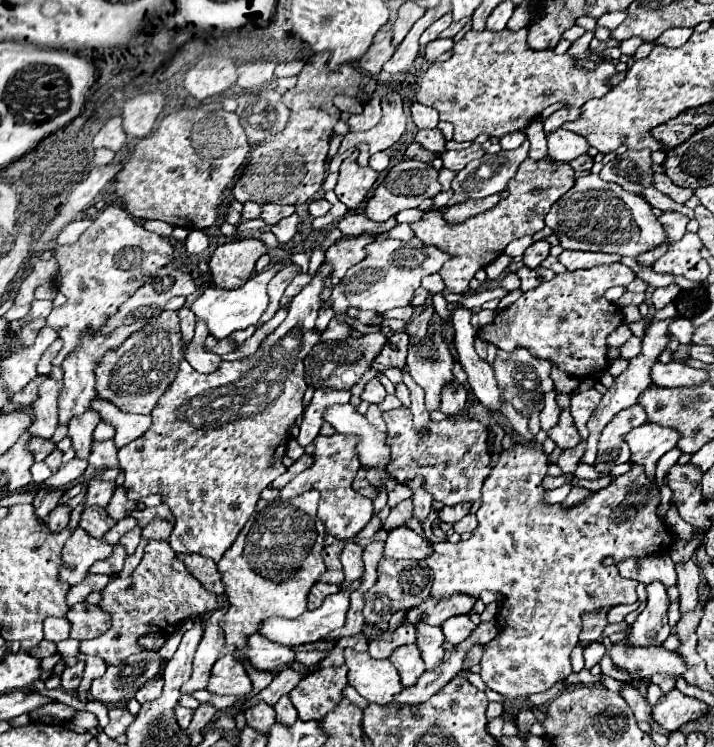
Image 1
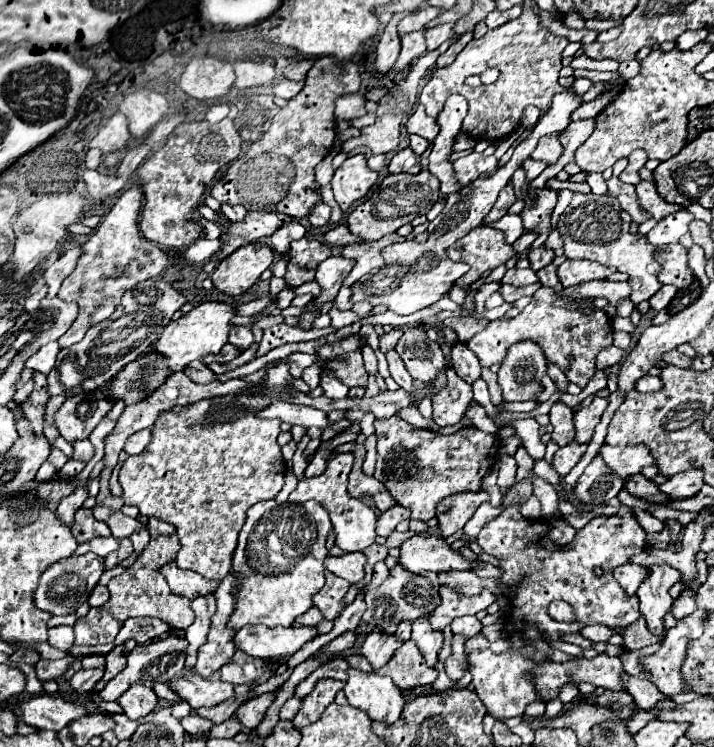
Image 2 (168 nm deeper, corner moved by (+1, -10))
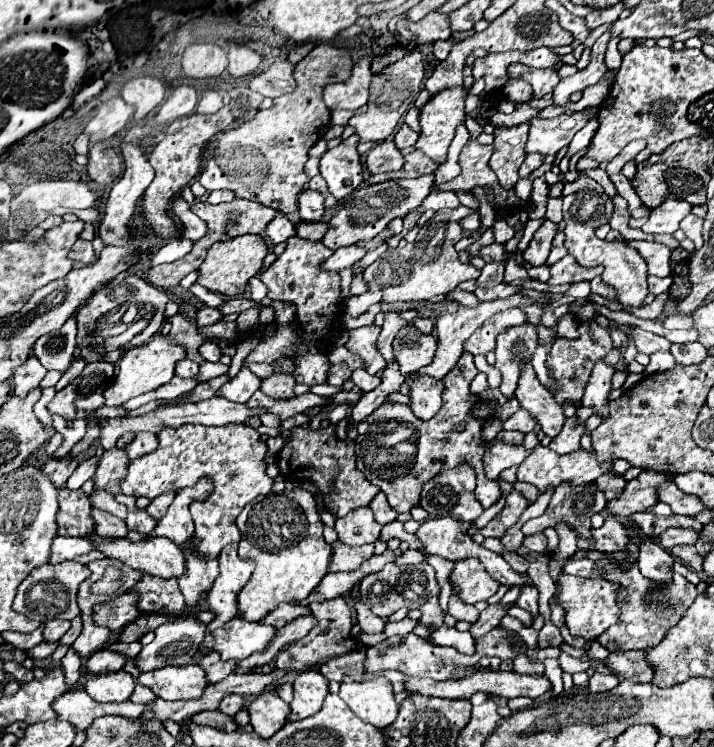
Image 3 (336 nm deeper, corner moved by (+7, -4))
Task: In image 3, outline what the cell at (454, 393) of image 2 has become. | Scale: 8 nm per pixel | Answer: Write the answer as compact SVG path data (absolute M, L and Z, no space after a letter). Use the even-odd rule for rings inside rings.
M413 377L413 385L409 385L411 409L419 419L431 419L441 409L441 393L443 383L433 377Z

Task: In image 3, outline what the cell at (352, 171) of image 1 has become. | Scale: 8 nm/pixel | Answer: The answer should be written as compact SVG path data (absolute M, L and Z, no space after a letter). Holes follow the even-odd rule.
M351 135L343 139L337 147L327 149L321 157L321 175L329 185L329 193L333 193L337 199L347 197L363 181L363 167L359 161L357 143L359 137Z

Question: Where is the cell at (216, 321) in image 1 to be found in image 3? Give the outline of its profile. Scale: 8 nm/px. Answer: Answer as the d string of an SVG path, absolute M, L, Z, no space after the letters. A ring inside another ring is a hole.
M159 335L153 337L147 345L141 345L141 347L135 347L131 351L125 351L121 361L119 361L117 377L113 379L109 389L105 389L105 405L109 405L109 407L123 405L131 397L137 397L141 393L153 391L153 389L169 383L171 377L173 377L177 359L183 359L183 357L185 357L185 349L181 345L169 345L167 337L159 337Z

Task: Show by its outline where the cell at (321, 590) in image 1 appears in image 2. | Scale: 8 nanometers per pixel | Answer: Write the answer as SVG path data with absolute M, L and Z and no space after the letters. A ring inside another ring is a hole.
M311 607L303 615L299 615L299 619L295 619L293 625L297 625L297 627L299 625L317 625L321 619L323 619L323 613L317 607Z

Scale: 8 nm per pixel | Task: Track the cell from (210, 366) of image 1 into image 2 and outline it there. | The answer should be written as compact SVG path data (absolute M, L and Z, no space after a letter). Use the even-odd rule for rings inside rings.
M203 361L189 363L185 367L185 375L189 375L195 383L213 383L213 381L217 381L217 375Z

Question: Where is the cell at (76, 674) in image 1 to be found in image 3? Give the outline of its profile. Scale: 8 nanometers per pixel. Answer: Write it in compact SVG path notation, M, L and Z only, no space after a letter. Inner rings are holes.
M103 649L93 653L87 659L87 669L93 675L101 675L101 673L111 673L111 671L121 671L125 667L125 655L111 651L111 649Z

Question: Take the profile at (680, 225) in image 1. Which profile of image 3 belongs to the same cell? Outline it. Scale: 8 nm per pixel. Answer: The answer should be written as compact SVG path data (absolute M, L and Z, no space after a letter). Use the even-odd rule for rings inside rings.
M663 201L661 207L655 207L649 215L649 221L641 227L645 233L675 233L683 217L691 213L691 205L685 201Z

